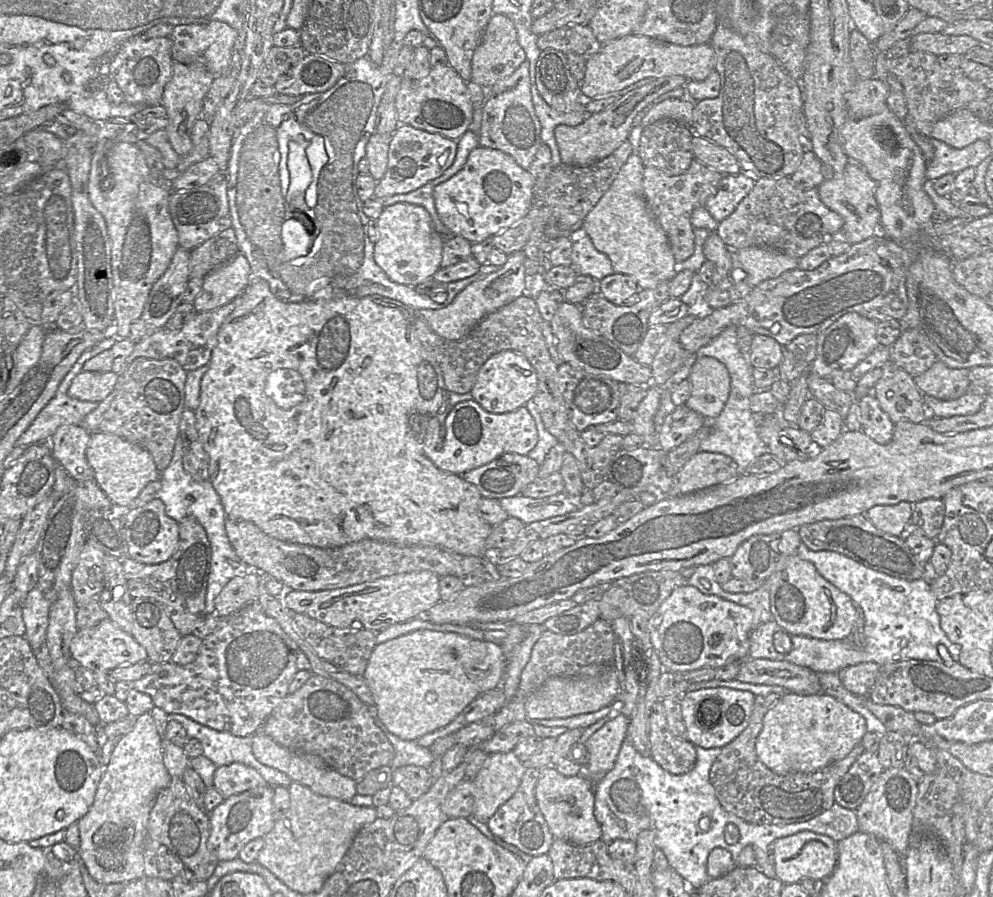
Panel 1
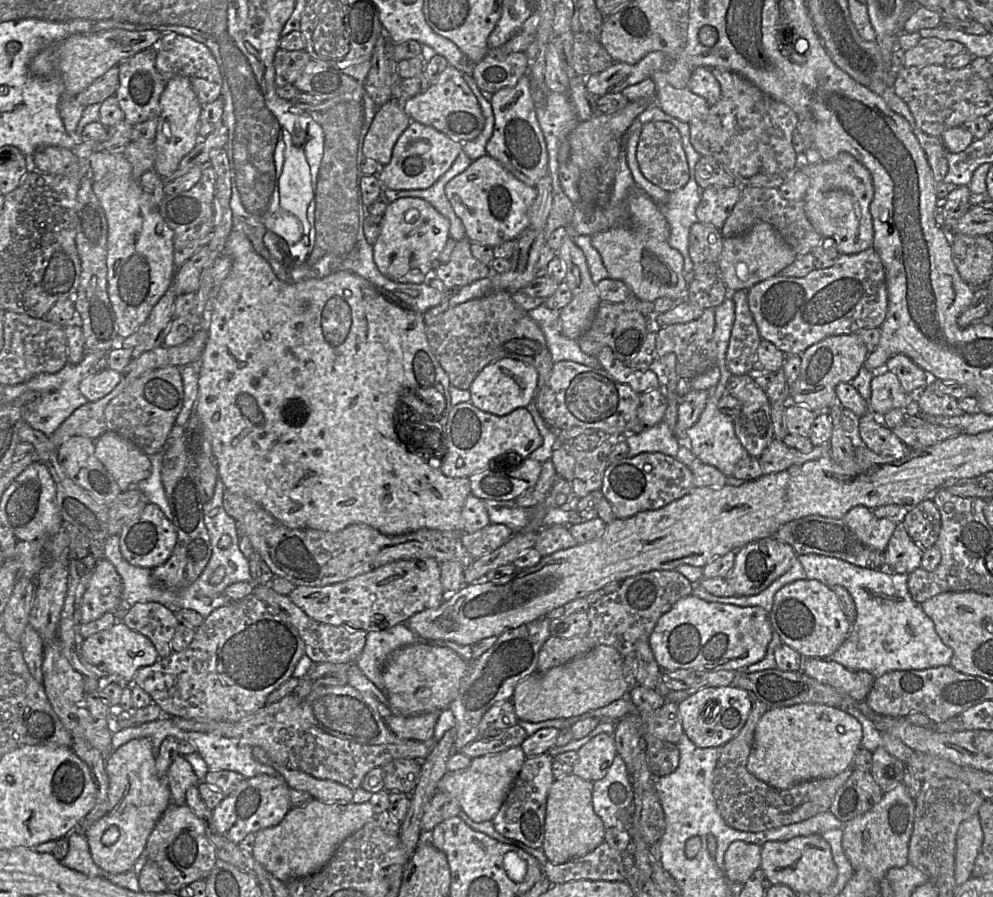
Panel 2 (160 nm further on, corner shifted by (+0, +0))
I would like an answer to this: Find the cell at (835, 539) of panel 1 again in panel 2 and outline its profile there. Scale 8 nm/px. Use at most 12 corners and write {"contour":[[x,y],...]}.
{"contour":[[806,516],[771,538],[797,556],[834,557],[890,572],[884,552],[843,520]]}

